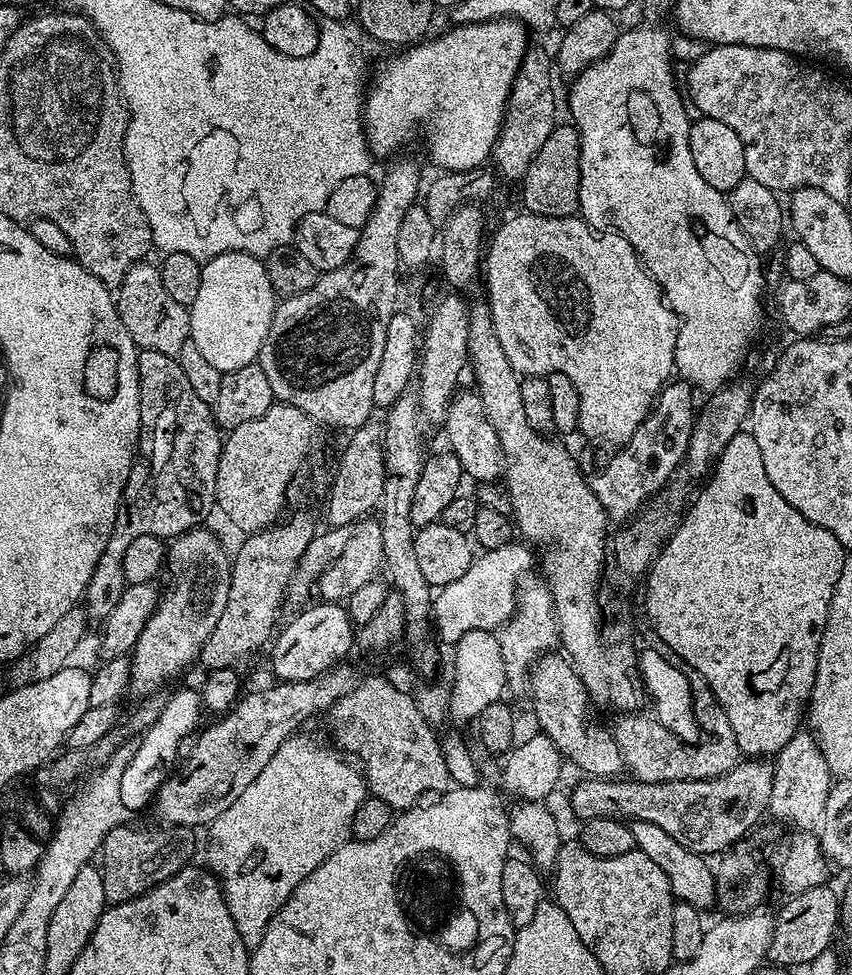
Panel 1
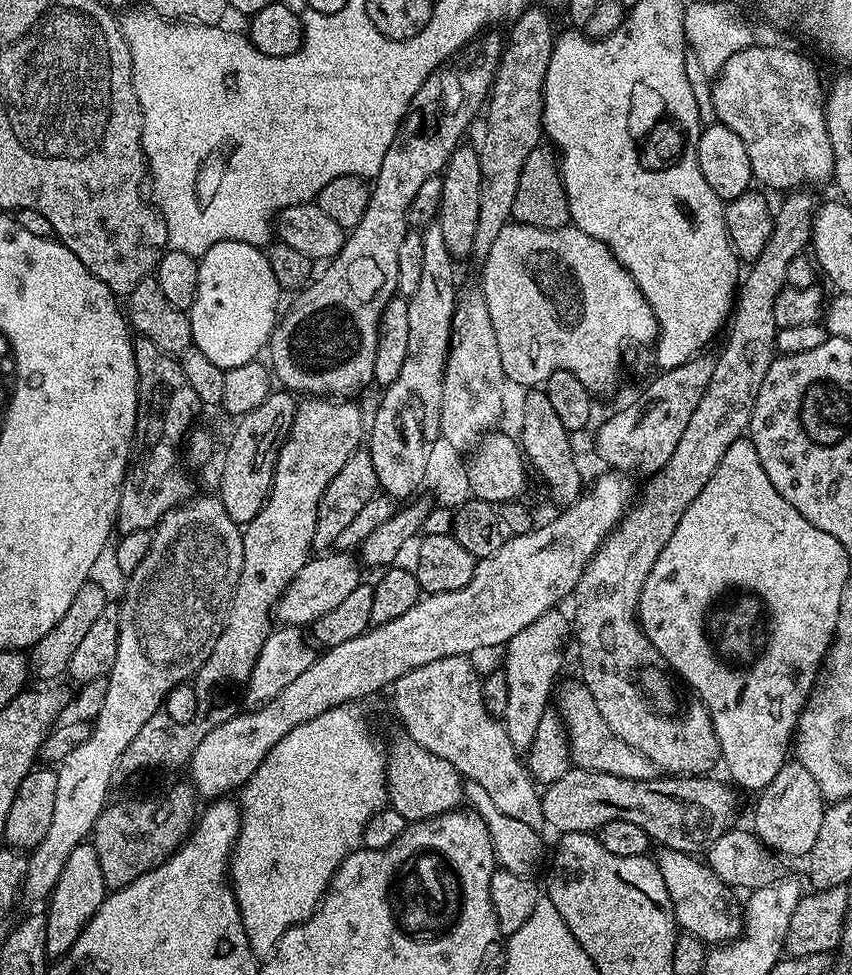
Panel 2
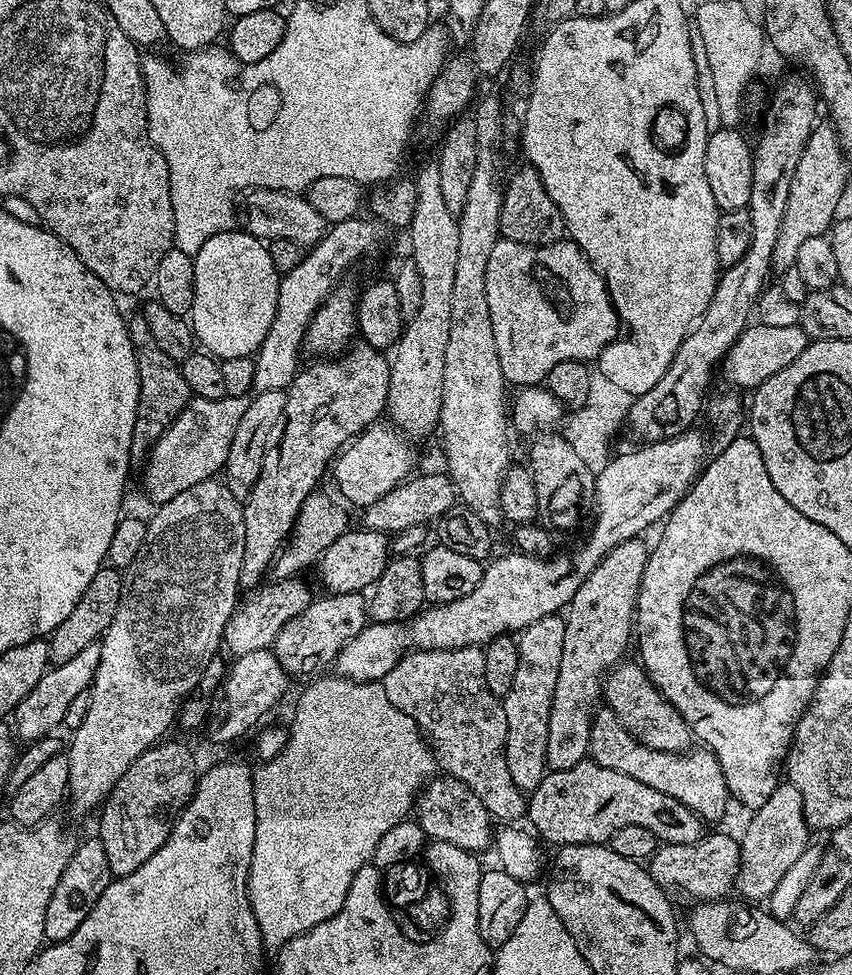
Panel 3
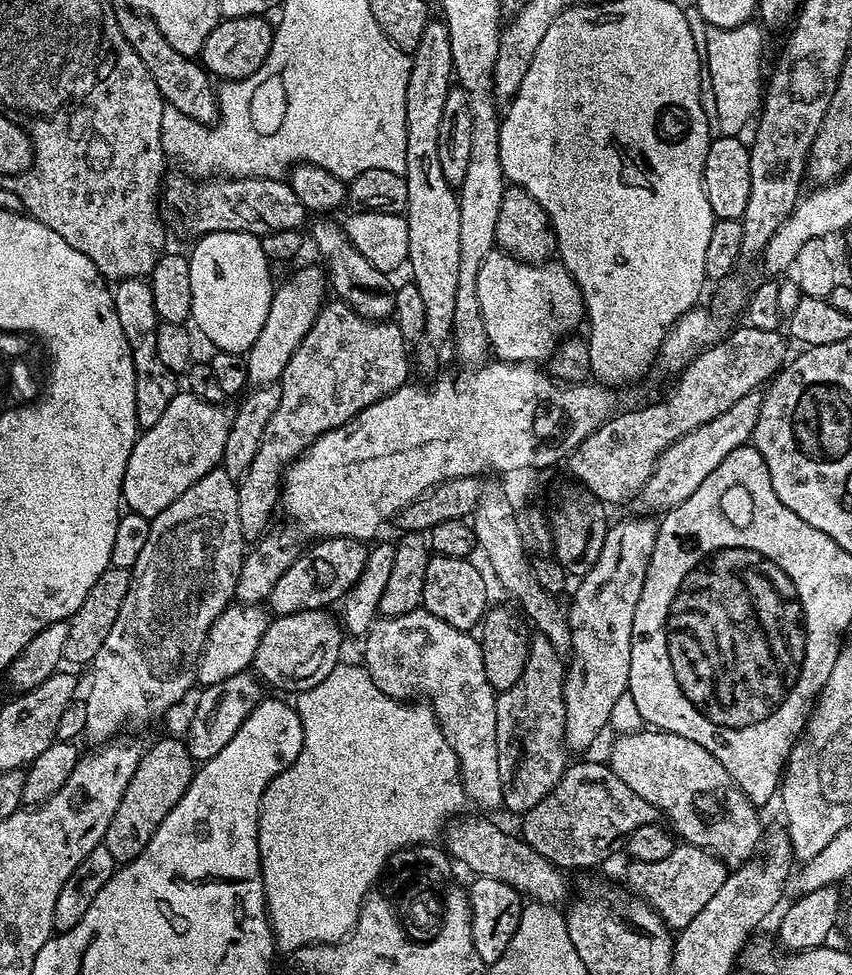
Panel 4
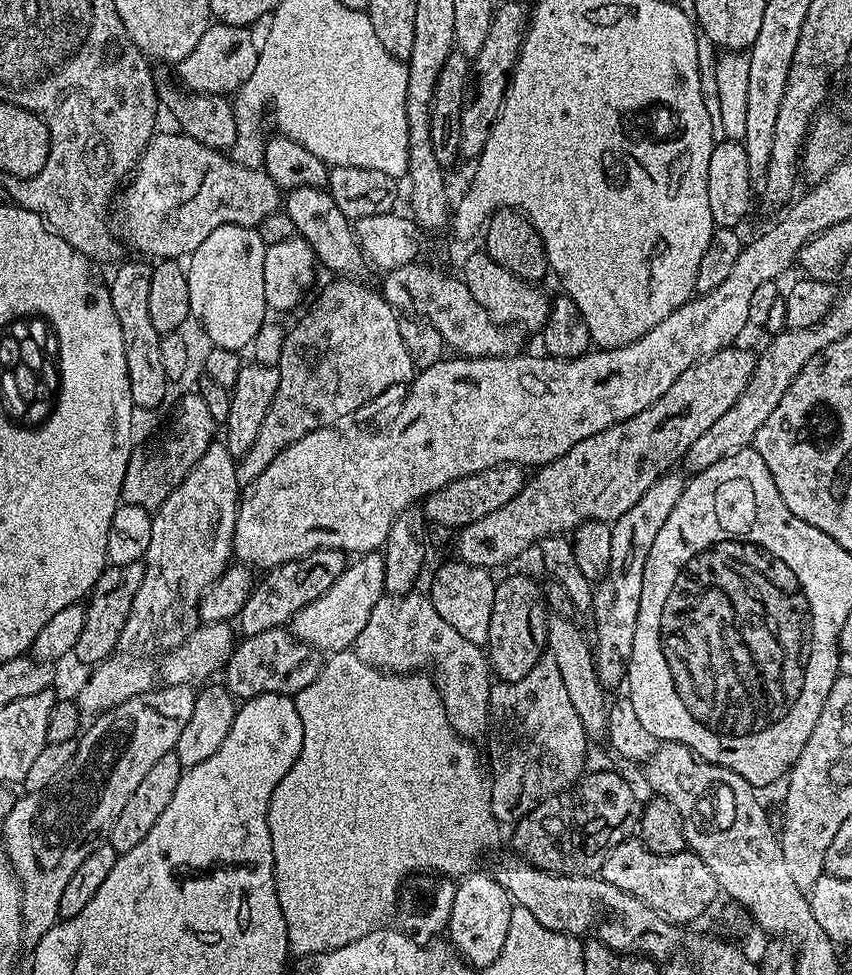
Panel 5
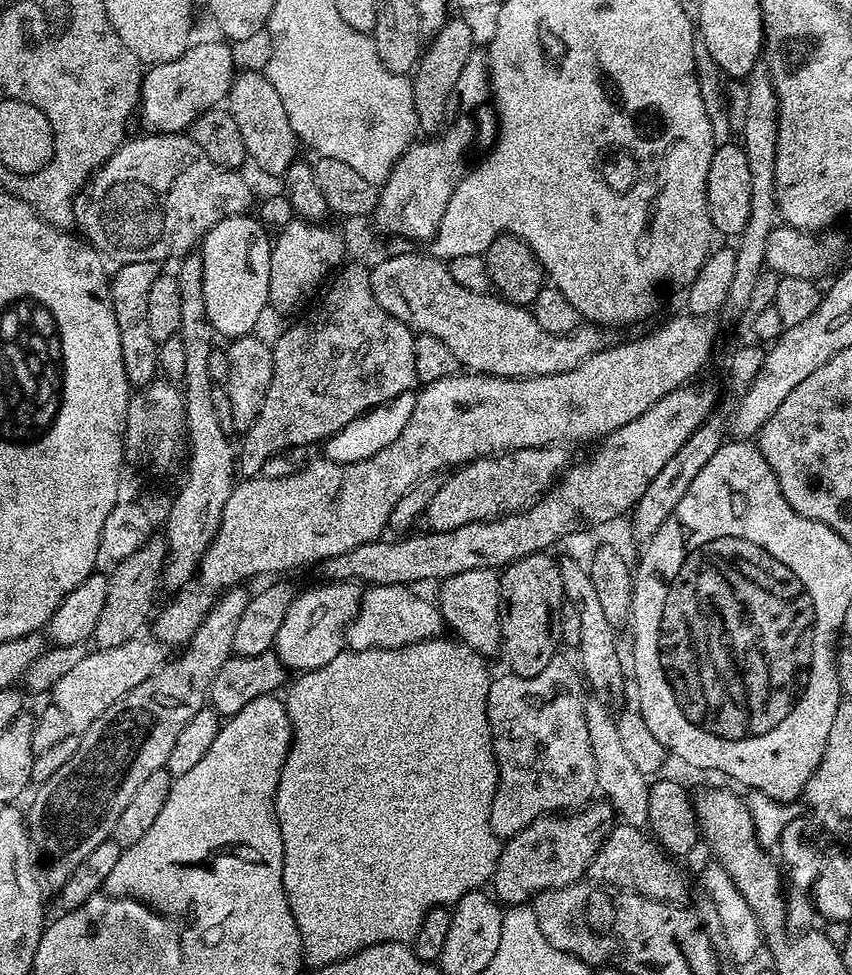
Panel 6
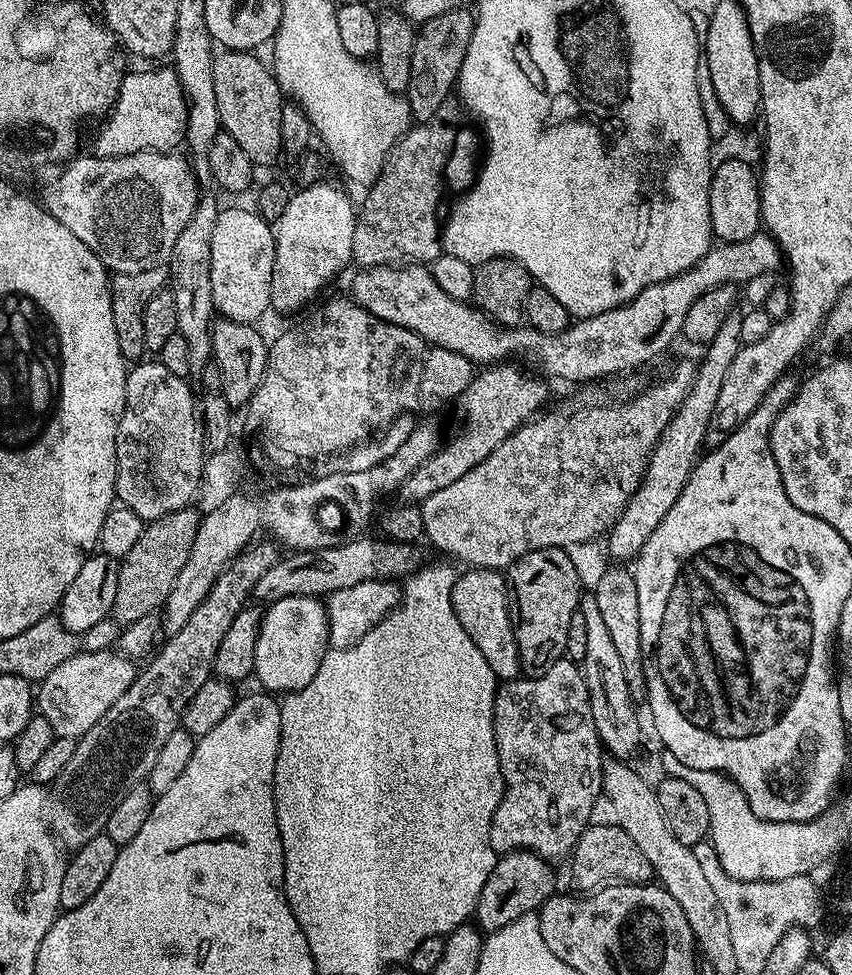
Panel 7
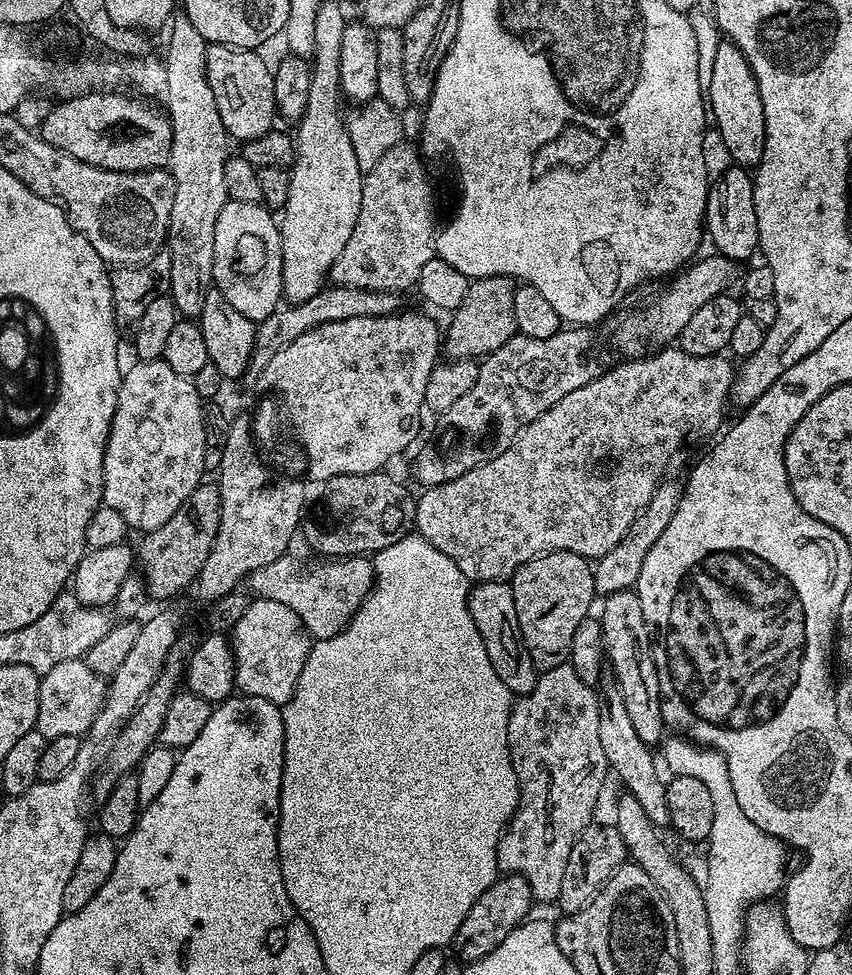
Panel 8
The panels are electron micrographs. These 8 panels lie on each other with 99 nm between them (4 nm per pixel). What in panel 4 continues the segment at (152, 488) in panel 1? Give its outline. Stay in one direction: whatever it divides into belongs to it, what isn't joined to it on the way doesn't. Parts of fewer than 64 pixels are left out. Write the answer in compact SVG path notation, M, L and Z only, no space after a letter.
M135 276L119 281L112 293L114 310L118 310L118 323L122 326L122 334L126 334L126 342L130 346L130 354L134 358L134 390L136 391L137 425L149 428L162 418L166 406L170 406L170 398L178 391L177 373L171 372L158 358L158 330L162 323L160 315L154 310L154 290L145 277Z

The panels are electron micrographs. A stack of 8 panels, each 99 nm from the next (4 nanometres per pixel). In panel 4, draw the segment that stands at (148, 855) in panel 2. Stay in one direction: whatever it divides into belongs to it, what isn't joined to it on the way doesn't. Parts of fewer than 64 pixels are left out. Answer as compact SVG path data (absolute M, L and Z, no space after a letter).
M160 740L157 744L148 744L144 757L138 762L138 770L134 770L134 778L130 778L130 786L126 786L126 794L122 794L122 802L118 802L118 810L114 810L114 818L110 818L110 826L104 835L103 847L117 862L127 862L138 858L142 850L154 838L154 830L178 806L182 794L190 786L194 775L194 761L188 753L187 743L180 740Z

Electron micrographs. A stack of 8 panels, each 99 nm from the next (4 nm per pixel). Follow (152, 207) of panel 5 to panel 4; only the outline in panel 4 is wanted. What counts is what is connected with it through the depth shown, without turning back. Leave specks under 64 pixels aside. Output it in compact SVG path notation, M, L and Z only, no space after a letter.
M257 176L216 178L211 182L197 183L200 185L196 193L188 192L185 196L182 181L176 180L170 184L163 189L163 203L168 203L176 212L184 208L184 224L195 234L249 232L251 236L261 237L278 230L301 230L310 216L308 209L298 202L298 194L294 194L291 183L283 179L263 180Z

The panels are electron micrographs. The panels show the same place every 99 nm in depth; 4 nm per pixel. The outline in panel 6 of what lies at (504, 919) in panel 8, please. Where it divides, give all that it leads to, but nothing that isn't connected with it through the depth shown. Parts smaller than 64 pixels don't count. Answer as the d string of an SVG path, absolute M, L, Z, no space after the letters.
M607 802L596 803L589 803L571 814L540 816L534 822L530 822L530 826L526 826L518 834L509 836L503 841L500 857L496 863L496 869L492 872L490 881L491 891L501 905L528 904L532 897L548 888L570 886L585 879L589 862L594 858L594 854L598 854L602 842L608 837L614 827L612 805Z

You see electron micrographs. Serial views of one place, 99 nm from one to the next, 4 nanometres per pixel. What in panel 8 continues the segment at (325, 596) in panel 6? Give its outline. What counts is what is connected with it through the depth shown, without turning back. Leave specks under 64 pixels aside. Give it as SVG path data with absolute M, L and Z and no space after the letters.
M256 598L232 627L230 643L236 659L237 689L243 695L266 698L266 702L283 706L294 694L314 641L302 626L302 618L290 606Z

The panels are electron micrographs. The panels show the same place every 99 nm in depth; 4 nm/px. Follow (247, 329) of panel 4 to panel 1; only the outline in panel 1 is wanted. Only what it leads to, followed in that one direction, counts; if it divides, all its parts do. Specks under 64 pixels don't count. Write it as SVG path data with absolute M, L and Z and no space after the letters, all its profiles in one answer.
M245 252L218 254L202 264L202 283L188 318L190 342L220 372L238 370L259 357L277 303L261 257Z

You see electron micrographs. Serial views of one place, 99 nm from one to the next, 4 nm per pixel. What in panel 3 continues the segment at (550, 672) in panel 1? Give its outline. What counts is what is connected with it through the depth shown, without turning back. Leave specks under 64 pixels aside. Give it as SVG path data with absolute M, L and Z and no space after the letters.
M607 706L595 713L590 730L591 759L606 770L618 770L618 774L630 774L630 778L638 778L638 782L650 786L653 790L662 790L662 794L670 794L670 798L678 798L682 806L690 806L705 822L720 820L730 805L726 778L722 774L722 766L718 758L707 750L689 752L655 752L638 742L622 726L622 722Z

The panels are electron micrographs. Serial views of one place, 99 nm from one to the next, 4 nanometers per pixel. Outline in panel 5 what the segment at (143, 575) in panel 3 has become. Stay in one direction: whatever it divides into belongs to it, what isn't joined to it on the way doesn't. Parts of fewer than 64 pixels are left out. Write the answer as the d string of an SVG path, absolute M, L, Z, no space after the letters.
M214 442L206 450L206 454L202 454L202 458L198 458L198 462L190 470L190 474L186 474L186 478L175 488L173 492L166 498L166 502L162 502L162 506L155 509L152 518L152 529L150 530L150 546L146 550L143 558L144 577L142 578L142 586L138 586L138 594L134 596L134 606L130 608L130 618L126 618L126 626L122 630L122 638L120 639L120 648L128 651L128 654L148 654L144 652L156 652L177 648L182 642L186 642L186 638L190 638L190 634L200 624L200 599L202 594L206 594L206 590L213 582L230 566L233 559L232 543L234 542L234 526L236 525L236 510L242 499L242 485L236 480L237 461L228 453L228 449L223 443Z

